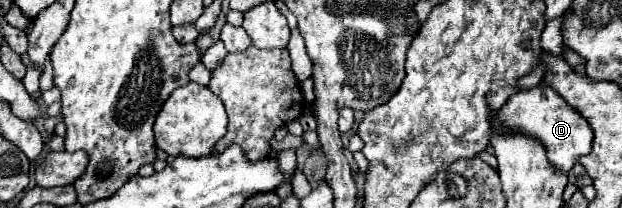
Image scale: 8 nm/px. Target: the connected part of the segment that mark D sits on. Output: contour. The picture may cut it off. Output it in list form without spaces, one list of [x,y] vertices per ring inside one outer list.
[[[539,84],[527,92],[517,92],[503,104],[503,108],[491,120],[491,136],[503,134],[525,134],[539,140],[547,150],[549,164],[553,170],[559,170],[559,174],[571,172],[581,154],[591,152],[593,142],[593,130],[589,128],[587,120],[583,120],[583,116],[575,112],[567,102],[563,104],[559,94],[545,84]]]

